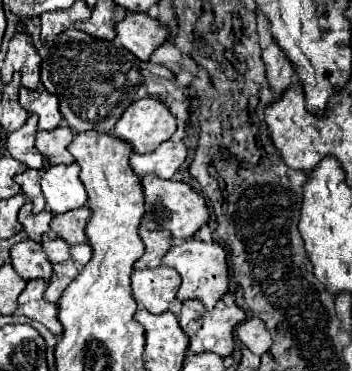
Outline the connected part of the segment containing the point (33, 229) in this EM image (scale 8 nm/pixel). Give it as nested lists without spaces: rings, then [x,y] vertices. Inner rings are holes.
[[[27,202],[23,204],[23,208],[19,210],[19,222],[23,226],[23,230],[27,232],[27,236],[31,240],[37,240],[41,242],[41,236],[49,232],[49,222],[51,222],[51,212],[43,210],[39,214],[33,214],[33,204]]]

